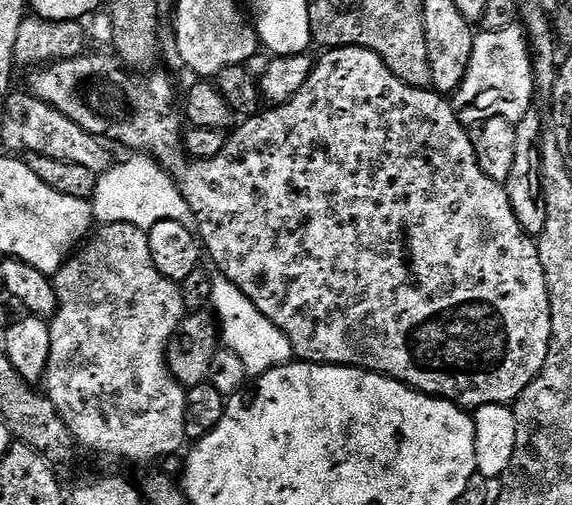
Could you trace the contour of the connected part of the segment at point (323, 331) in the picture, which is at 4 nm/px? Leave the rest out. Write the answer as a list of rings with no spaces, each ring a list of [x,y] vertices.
[[[356,45],[331,47],[320,61],[314,62],[305,87],[284,105],[277,105],[246,118],[228,136],[227,145],[213,159],[197,161],[185,156],[183,132],[185,121],[171,106],[175,85],[161,71],[136,75],[120,64],[115,55],[109,57],[74,57],[40,68],[31,77],[30,92],[61,115],[73,119],[77,127],[93,136],[116,141],[127,151],[150,154],[174,178],[181,195],[195,213],[195,224],[202,248],[215,260],[218,272],[230,279],[240,291],[268,317],[289,339],[291,352],[300,361],[317,365],[345,365],[391,377],[429,397],[454,401],[464,411],[486,405],[506,405],[518,401],[529,383],[543,369],[547,348],[551,346],[551,304],[547,294],[545,271],[541,267],[538,244],[522,229],[510,206],[510,197],[500,182],[489,179],[481,171],[475,154],[475,143],[468,126],[459,122],[455,108],[446,96],[430,88],[414,89],[407,85],[373,51]]]

